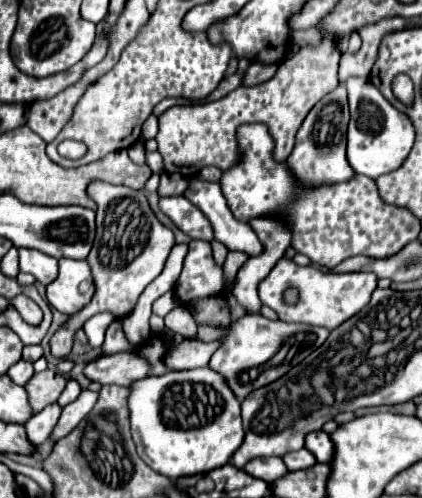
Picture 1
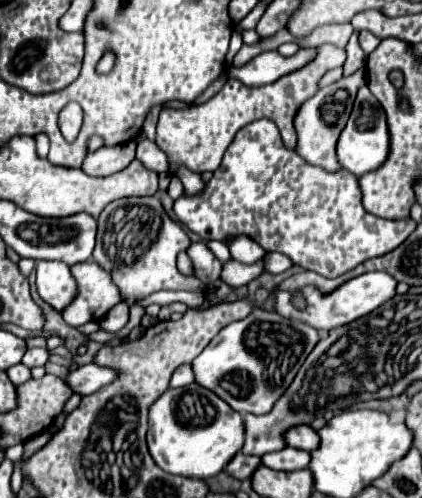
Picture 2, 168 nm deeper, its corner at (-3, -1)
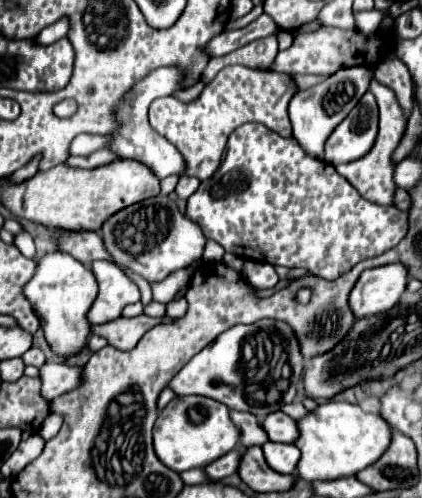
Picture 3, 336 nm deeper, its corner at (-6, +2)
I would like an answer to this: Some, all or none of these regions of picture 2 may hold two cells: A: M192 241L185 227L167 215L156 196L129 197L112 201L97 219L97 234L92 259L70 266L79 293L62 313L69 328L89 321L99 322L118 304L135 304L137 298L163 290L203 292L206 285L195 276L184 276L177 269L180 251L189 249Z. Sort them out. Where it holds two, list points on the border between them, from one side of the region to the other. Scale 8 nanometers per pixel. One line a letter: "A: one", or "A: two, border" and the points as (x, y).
A: two, border (91, 259), (95, 260), (110, 274), (111, 279), (118, 287), (125, 301)

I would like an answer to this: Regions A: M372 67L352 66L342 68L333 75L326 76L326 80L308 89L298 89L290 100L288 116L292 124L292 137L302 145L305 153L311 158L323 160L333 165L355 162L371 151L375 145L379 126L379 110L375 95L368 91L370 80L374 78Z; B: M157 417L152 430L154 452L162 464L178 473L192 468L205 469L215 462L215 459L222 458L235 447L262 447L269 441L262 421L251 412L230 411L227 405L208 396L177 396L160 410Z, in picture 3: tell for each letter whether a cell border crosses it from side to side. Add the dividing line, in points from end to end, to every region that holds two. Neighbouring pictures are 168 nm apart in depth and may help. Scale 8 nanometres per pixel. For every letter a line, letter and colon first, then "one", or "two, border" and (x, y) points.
A: two, border (367, 90), (331, 131), (323, 147), (323, 159)
B: two, border (230, 411), (230, 420), (239, 431), (239, 445)

